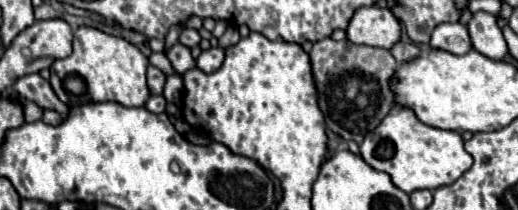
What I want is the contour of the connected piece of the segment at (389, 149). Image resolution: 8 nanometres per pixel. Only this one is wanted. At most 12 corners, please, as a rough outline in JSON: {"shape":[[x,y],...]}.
{"shape":[[408,108],[386,114],[360,156],[408,194],[472,166],[458,132]]}

